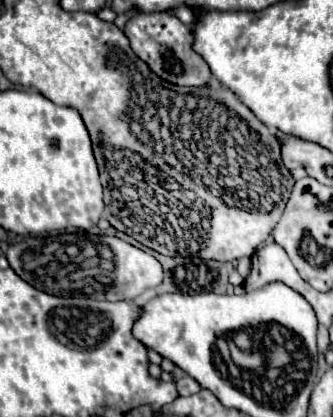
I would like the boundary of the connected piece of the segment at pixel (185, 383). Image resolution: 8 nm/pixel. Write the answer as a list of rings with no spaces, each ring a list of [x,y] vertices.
[[[189,375],[175,379],[175,383],[177,383],[179,395],[183,395],[183,397],[185,397],[185,395],[195,395],[195,393],[201,391],[201,385],[199,385],[193,377],[189,377]]]

